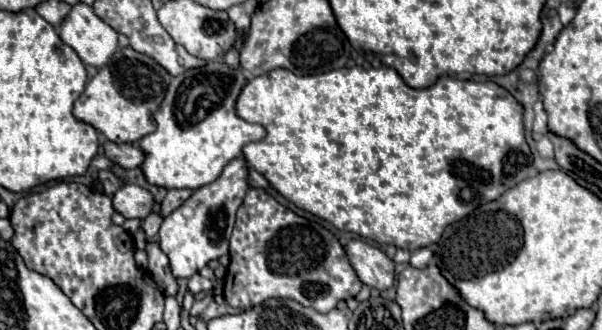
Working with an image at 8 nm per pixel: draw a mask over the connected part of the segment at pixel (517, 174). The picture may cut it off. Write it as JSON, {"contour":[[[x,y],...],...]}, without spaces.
{"contour":[[[378,67],[378,69],[336,69],[328,73],[315,73],[312,75],[298,75],[288,69],[272,69],[266,75],[250,79],[244,89],[240,91],[240,97],[236,99],[236,115],[244,121],[258,123],[266,129],[266,137],[256,143],[248,143],[244,147],[244,157],[248,165],[252,165],[258,173],[266,177],[266,181],[290,203],[296,207],[326,219],[340,231],[350,231],[354,235],[360,235],[364,239],[376,241],[380,245],[394,243],[396,247],[416,251],[420,247],[426,247],[430,243],[436,243],[446,229],[446,225],[466,217],[472,213],[478,205],[494,201],[500,197],[508,187],[524,181],[532,171],[532,155],[528,145],[524,143],[524,125],[522,125],[522,107],[516,103],[516,99],[502,87],[498,87],[492,81],[458,81],[454,77],[440,77],[434,85],[426,89],[412,89],[408,87],[402,77],[390,69],[390,67]]]}

